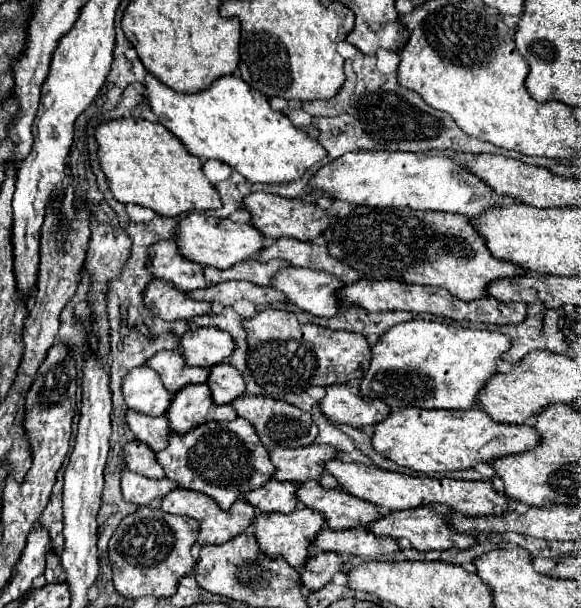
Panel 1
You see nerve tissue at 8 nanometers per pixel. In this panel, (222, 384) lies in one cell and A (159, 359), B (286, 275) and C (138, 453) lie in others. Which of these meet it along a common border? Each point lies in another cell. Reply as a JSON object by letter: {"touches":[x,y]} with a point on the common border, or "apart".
{"A":{"touches":[207,376]},"B":"apart","C":"apart"}

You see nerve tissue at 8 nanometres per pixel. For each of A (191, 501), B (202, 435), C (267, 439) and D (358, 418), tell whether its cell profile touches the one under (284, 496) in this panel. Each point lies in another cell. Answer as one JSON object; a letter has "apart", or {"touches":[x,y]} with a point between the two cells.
{"A":{"touches":[250,503]},"B":{"touches":[256,487]},"C":"apart","D":"apart"}

